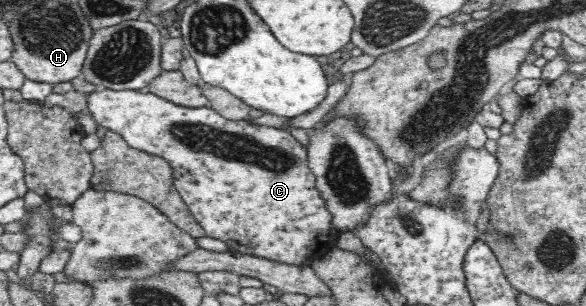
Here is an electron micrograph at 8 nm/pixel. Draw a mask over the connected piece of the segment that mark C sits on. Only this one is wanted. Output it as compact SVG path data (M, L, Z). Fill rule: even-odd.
M99 89L94 93L88 93L87 111L90 111L95 121L121 135L125 142L133 148L145 151L145 153L155 155L165 159L172 167L173 183L184 204L188 207L190 214L197 221L200 228L206 233L205 237L224 241L228 246L228 251L234 255L250 255L292 266L306 266L310 262L318 259L328 252L336 244L340 232L332 226L331 212L328 211L324 200L320 198L319 190L315 186L315 175L308 165L307 147L298 139L294 138L288 130L276 128L270 125L254 124L250 117L246 119L230 121L209 106L184 107L176 105L161 96L153 93L142 93L139 90L108 90Z

